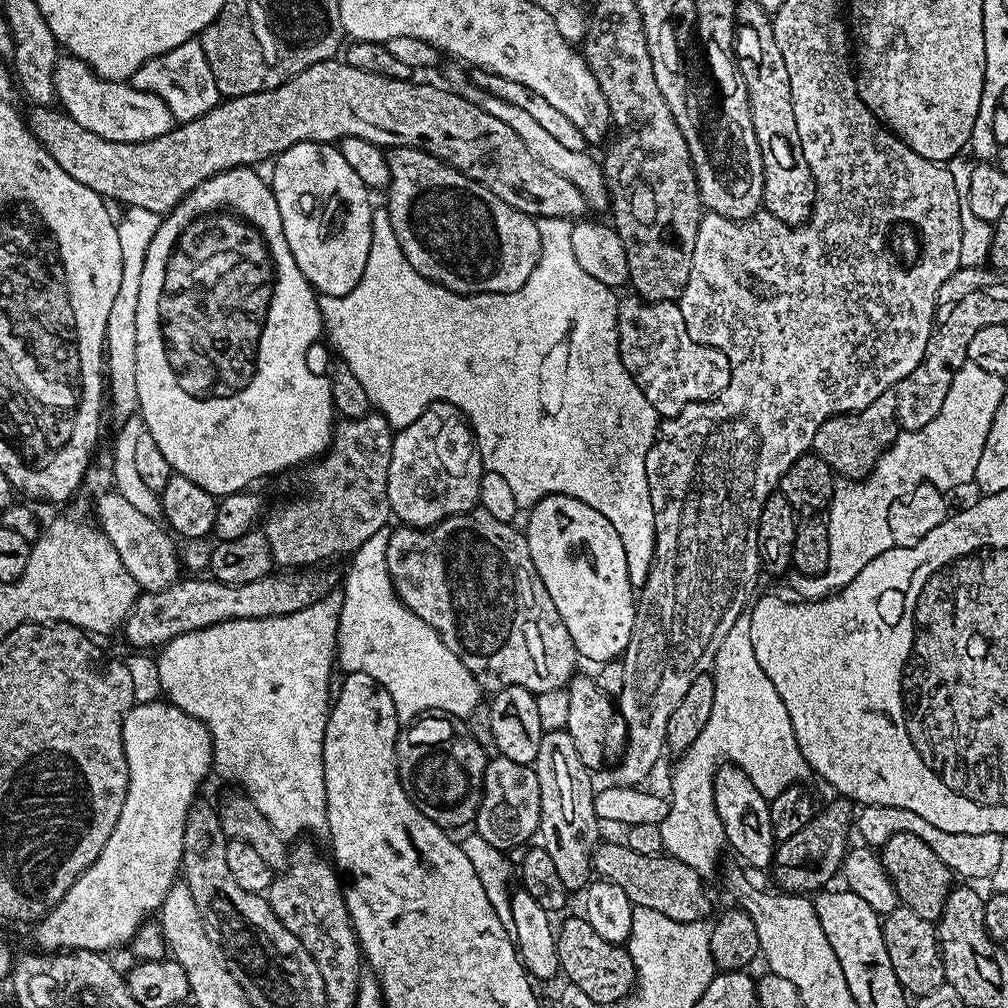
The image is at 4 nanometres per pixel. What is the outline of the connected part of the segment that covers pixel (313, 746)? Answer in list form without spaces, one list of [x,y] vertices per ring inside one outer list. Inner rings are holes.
[[[332,586],[321,600],[285,616],[211,624],[175,636],[159,649],[160,657],[156,660],[156,680],[165,692],[167,703],[178,706],[208,727],[214,772],[224,780],[241,784],[248,799],[262,810],[262,818],[288,842],[300,838],[295,836],[303,832],[323,833],[326,828],[322,746],[330,711],[328,687],[332,684],[343,601],[343,587]]]

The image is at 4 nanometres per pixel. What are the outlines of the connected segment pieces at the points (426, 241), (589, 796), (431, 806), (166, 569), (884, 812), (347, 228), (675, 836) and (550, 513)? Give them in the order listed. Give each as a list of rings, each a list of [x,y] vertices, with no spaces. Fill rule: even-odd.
[[[394,148],[387,153],[387,157],[390,182],[386,189],[386,195],[388,195],[386,207],[390,226],[398,238],[398,246],[402,250],[402,254],[406,254],[406,262],[410,262],[410,266],[414,266],[414,270],[418,270],[418,274],[422,274],[422,278],[432,280],[434,283],[442,285],[443,288],[449,288],[452,292],[461,292],[464,296],[477,296],[479,292],[513,292],[522,286],[522,282],[526,282],[526,278],[530,278],[540,257],[540,235],[533,217],[528,216],[525,212],[514,210],[514,206],[502,202],[502,198],[498,198],[493,192],[486,190],[486,186],[466,178],[466,174],[454,170],[449,164],[434,158],[428,152],[417,148]]]
[[[567,730],[545,731],[534,767],[538,774],[538,790],[542,794],[539,843],[546,854],[550,854],[566,890],[570,894],[579,893],[593,879],[592,853],[601,843],[600,819],[594,810],[596,792],[592,788],[593,773],[584,765],[582,758],[578,758],[578,750],[574,750],[574,741]]]
[[[448,714],[421,715],[411,721],[396,740],[396,773],[400,776],[406,794],[414,806],[418,806],[418,810],[430,818],[430,822],[445,830],[460,828],[463,824],[471,825],[475,821],[480,805],[480,791],[484,785],[484,771],[489,762],[482,746],[471,736],[467,727],[460,725],[459,728],[452,719]]]
[[[104,490],[97,496],[100,497],[96,500],[95,523],[106,538],[110,538],[114,550],[118,550],[118,558],[122,558],[122,566],[130,570],[130,578],[134,578],[141,590],[157,592],[181,579],[182,556],[178,544],[176,548],[177,541],[159,519],[141,514],[115,490]]]
[[[870,804],[859,809],[858,815],[854,820],[855,831],[860,831],[860,836],[865,845],[882,846],[894,834],[918,834],[942,862],[957,877],[965,876],[965,881],[976,882],[972,880],[987,881],[998,870],[998,861],[1002,854],[1002,842],[1005,837],[991,832],[990,834],[950,834],[946,830],[938,830],[938,826],[930,826],[922,814],[914,814],[914,810],[906,810],[898,806],[878,806]]]
[[[302,142],[301,144],[295,144],[290,146],[290,150],[286,150],[275,157],[272,166],[272,176],[270,175],[272,193],[278,202],[278,214],[282,214],[282,230],[286,230],[286,243],[290,245],[290,254],[294,254],[294,262],[298,262],[298,270],[302,270],[302,274],[311,282],[317,293],[325,296],[345,296],[350,294],[350,290],[354,290],[354,286],[358,286],[362,274],[368,270],[366,258],[370,258],[372,214],[374,211],[374,203],[372,204],[371,198],[368,197],[371,196],[370,189],[362,182],[362,178],[358,178],[358,174],[354,174],[354,170],[350,170],[350,162],[346,162],[346,158],[342,158],[339,147],[335,143],[315,144],[314,142]]]
[[[743,619],[734,622],[734,626],[730,626],[730,634],[722,638],[722,646],[718,650],[714,665],[714,679],[716,689],[714,710],[710,710],[710,722],[706,722],[706,730],[702,730],[698,738],[694,738],[692,745],[682,753],[677,759],[680,761],[672,768],[672,800],[670,796],[664,820],[659,825],[663,851],[678,862],[686,862],[686,866],[701,874],[717,871],[726,848],[722,822],[719,821],[718,811],[715,810],[712,785],[718,766],[727,762],[741,768],[757,787],[758,793],[769,802],[790,786],[807,785],[809,783],[807,780],[813,779],[814,776],[796,741],[790,714],[778,690],[774,690],[774,682],[766,678],[766,670],[758,666],[758,658],[754,658],[752,651],[746,650],[746,624]]]
[[[543,496],[527,516],[528,528],[523,529],[523,534],[528,539],[530,558],[550,598],[554,598],[554,606],[558,606],[558,614],[566,630],[570,630],[577,653],[583,659],[585,656],[595,662],[623,657],[636,621],[636,596],[632,576],[626,570],[626,550],[618,530],[610,526],[610,518],[606,518],[606,514],[598,514],[591,504],[569,496]]]

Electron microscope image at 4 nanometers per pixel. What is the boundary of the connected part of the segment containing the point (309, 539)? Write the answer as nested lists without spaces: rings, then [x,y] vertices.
[[[369,414],[357,420],[341,419],[335,425],[327,452],[307,465],[304,493],[294,497],[289,504],[267,509],[268,521],[262,524],[262,531],[270,546],[273,565],[280,567],[281,564],[284,570],[308,570],[311,564],[320,564],[323,560],[336,560],[339,556],[348,558],[358,550],[358,546],[362,546],[362,542],[366,542],[366,538],[389,527],[388,520],[393,519],[388,497],[392,438],[388,423],[379,414]]]

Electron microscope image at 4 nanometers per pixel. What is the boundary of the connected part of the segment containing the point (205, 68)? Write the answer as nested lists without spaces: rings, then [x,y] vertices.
[[[199,39],[187,40],[166,54],[148,59],[135,71],[133,79],[138,82],[152,80],[151,92],[166,102],[166,106],[172,112],[172,119],[176,122],[196,120],[211,108],[215,108],[222,100],[218,82],[214,82],[214,74],[211,73],[210,64],[202,51]]]

